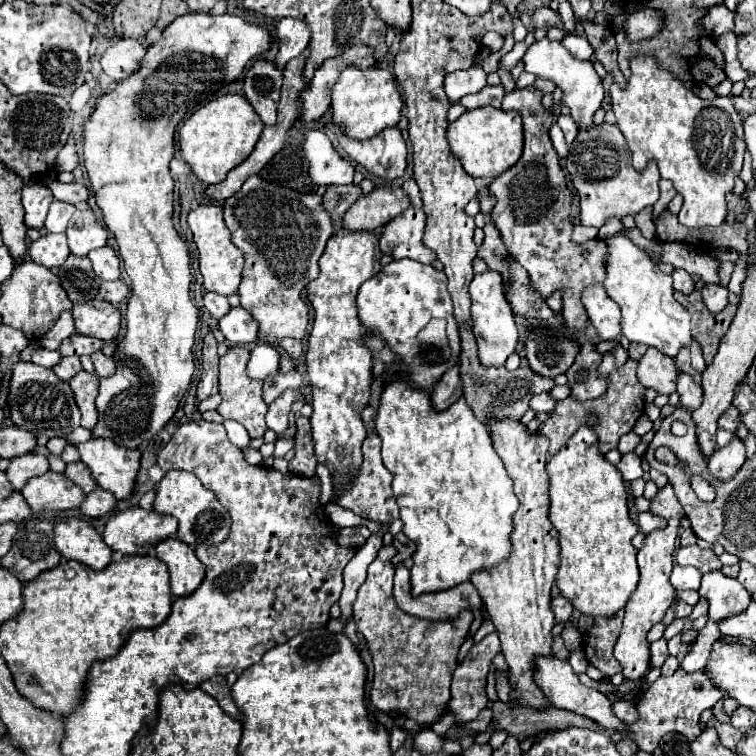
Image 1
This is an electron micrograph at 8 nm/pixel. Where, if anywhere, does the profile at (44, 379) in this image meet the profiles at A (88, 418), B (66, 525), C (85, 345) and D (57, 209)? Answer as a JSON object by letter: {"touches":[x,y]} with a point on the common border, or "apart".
{"A":{"touches":[75,402]},"B":"apart","C":"apart","D":"apart"}

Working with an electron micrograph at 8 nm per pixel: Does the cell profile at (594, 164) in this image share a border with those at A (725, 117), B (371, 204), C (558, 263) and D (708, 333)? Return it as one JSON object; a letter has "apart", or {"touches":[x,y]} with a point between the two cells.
{"A":{"touches":[631,155]},"B":"apart","C":{"touches":[565,171]},"D":"apart"}

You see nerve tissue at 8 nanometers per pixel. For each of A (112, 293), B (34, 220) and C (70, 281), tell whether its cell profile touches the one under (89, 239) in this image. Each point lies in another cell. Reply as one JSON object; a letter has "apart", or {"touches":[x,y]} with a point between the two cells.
{"A":"apart","B":"apart","C":{"touches":[78,255]}}

